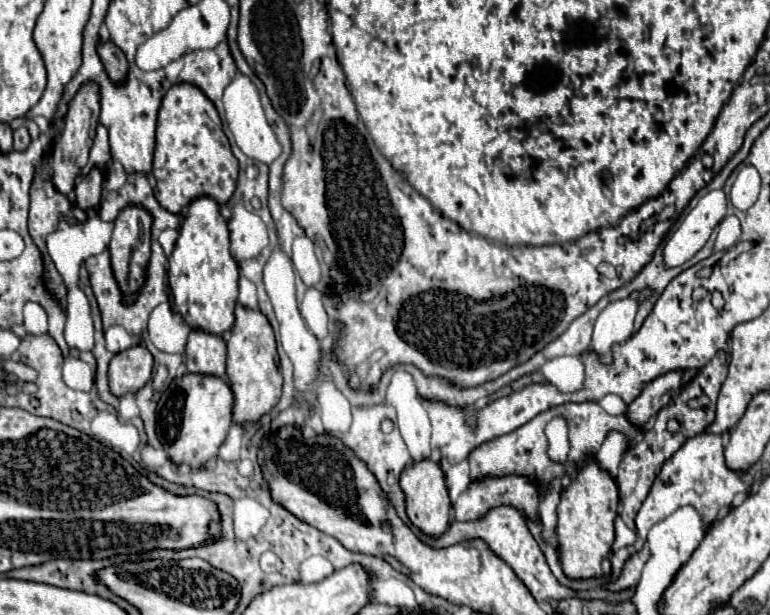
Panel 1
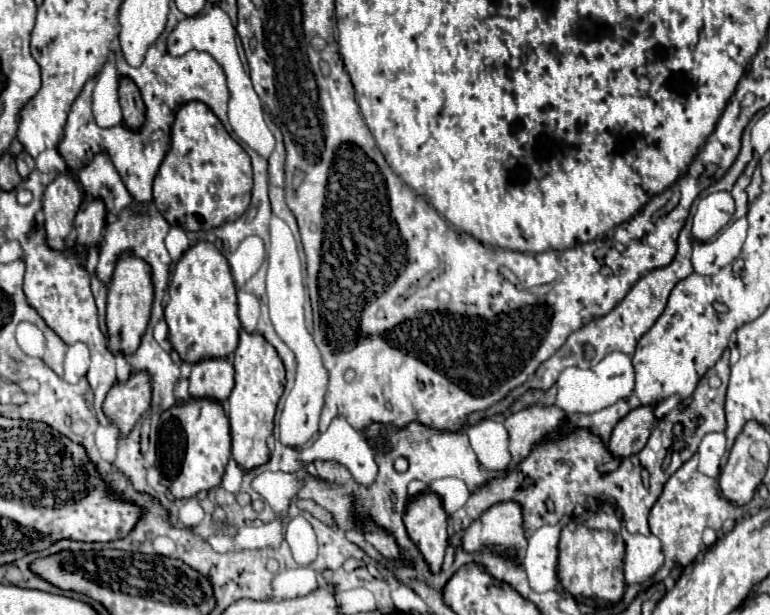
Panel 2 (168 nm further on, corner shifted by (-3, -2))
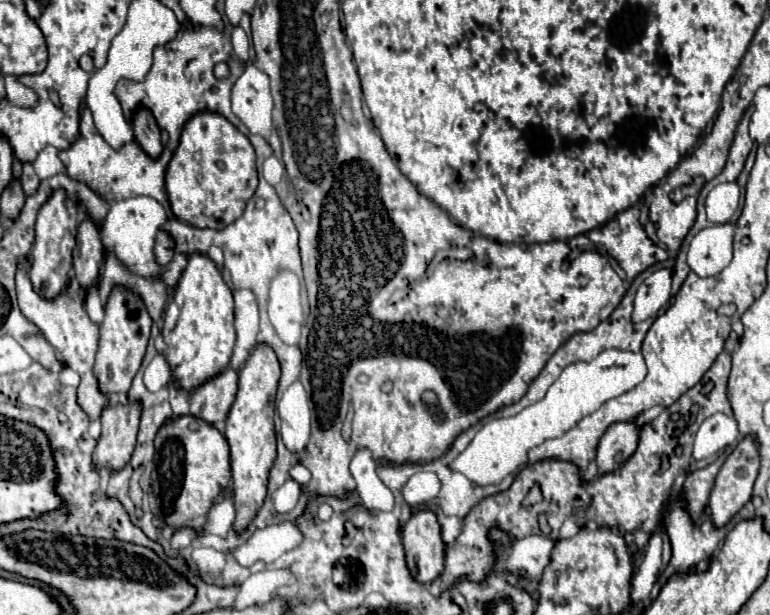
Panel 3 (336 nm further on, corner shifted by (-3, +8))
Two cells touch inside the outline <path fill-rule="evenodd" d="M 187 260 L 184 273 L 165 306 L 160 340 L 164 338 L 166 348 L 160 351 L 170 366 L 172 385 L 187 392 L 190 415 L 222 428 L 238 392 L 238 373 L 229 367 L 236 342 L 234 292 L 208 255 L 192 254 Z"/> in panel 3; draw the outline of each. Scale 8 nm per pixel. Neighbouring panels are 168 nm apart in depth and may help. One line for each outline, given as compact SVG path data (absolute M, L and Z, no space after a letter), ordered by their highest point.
M192 254L187 260L184 273L181 273L170 302L165 306L160 340L164 338L166 348L161 348L160 351L170 366L172 385L184 390L189 396L198 386L229 367L236 342L236 332L234 292L227 286L221 270L217 269L214 262L205 254Z
M227 367L189 395L190 415L222 428L238 392L238 373Z

